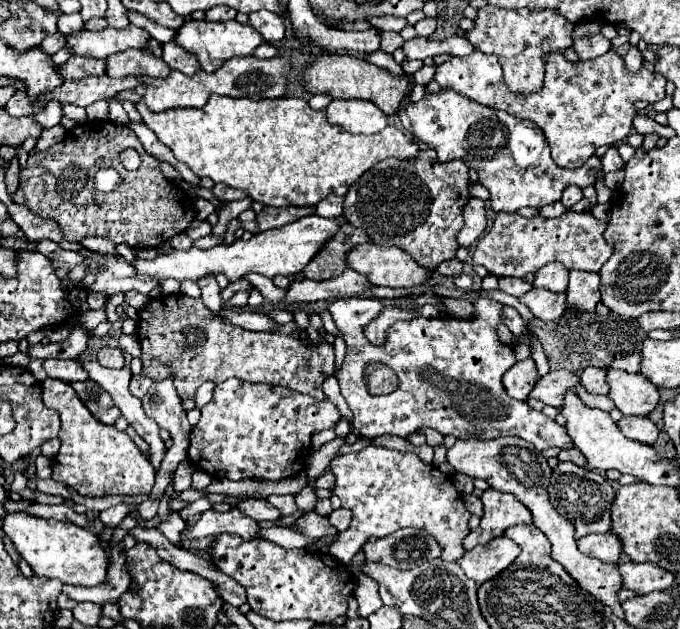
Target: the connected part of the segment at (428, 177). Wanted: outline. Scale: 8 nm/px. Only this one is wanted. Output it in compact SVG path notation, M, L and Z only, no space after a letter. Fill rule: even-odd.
M433 148L419 150L415 158L411 160L399 160L399 158L387 158L375 168L367 170L347 192L345 196L345 220L357 228L363 228L371 242L383 244L383 246L399 246L401 250L407 250L407 254L413 256L415 262L423 264L423 268L431 268L431 272L443 262L455 258L459 244L457 234L459 228L463 228L463 206L467 200L471 200L469 194L469 168L465 160L451 160L451 162L439 162Z

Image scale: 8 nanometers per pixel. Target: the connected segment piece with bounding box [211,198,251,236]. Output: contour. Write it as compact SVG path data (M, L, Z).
M243 198L239 202L223 202L223 206L217 206L217 216L219 216L219 222L213 226L211 234L221 236L229 222L235 220L243 210L247 210L251 206L251 198Z

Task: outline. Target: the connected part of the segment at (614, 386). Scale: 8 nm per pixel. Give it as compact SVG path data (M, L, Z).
M607 368L609 398L623 412L623 416L647 416L659 402L659 392L641 374L619 372Z

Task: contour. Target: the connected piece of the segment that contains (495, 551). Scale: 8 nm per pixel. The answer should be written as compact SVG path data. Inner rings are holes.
M501 536L491 540L487 546L475 546L473 550L467 550L457 564L463 568L467 578L483 584L505 570L519 556L519 552L521 550L515 542L511 542L507 536Z

